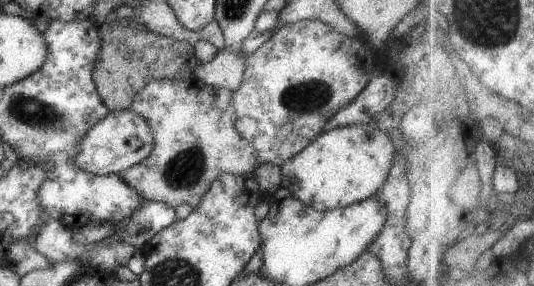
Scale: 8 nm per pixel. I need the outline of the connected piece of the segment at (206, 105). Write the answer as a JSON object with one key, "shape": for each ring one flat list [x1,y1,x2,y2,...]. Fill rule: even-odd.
{"shape":[[191,77,186,80,155,80,148,83,132,101,131,110,144,117,153,130,154,148,151,155,141,163,118,173,145,201,163,202,171,207,189,204,195,209,209,186,223,174,247,176,260,164,254,145,246,140,236,126,236,109,233,92,214,88]]}

